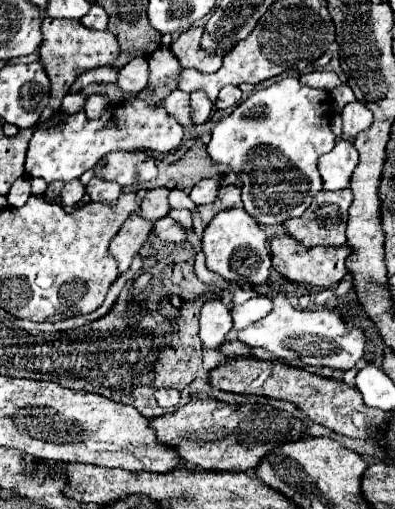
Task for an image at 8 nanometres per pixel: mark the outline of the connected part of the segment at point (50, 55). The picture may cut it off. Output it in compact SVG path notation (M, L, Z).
M45 17L41 31L43 43L39 47L39 57L51 81L51 101L49 101L49 107L45 107L41 115L41 121L45 121L45 119L51 119L59 111L61 99L69 93L69 87L79 75L83 75L85 71L97 69L97 67L111 67L115 63L115 59L119 57L119 43L117 39L113 39L109 31L87 29L85 25L81 25L79 20Z

